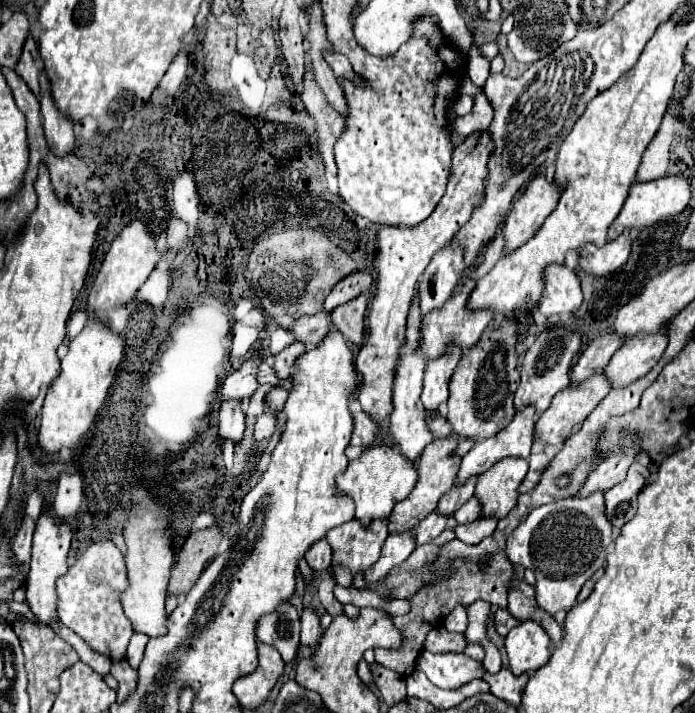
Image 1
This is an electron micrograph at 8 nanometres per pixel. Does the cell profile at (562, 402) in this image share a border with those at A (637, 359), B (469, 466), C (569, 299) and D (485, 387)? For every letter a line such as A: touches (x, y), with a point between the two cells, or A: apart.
A: touches (607, 379)
B: touches (533, 427)
C: apart
D: apart

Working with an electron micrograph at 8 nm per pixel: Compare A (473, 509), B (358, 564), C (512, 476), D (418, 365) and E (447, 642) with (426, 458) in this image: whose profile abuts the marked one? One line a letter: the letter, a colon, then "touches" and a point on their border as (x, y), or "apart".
A: apart
B: touches (387, 526)
C: apart
D: touches (425, 449)
E: apart

